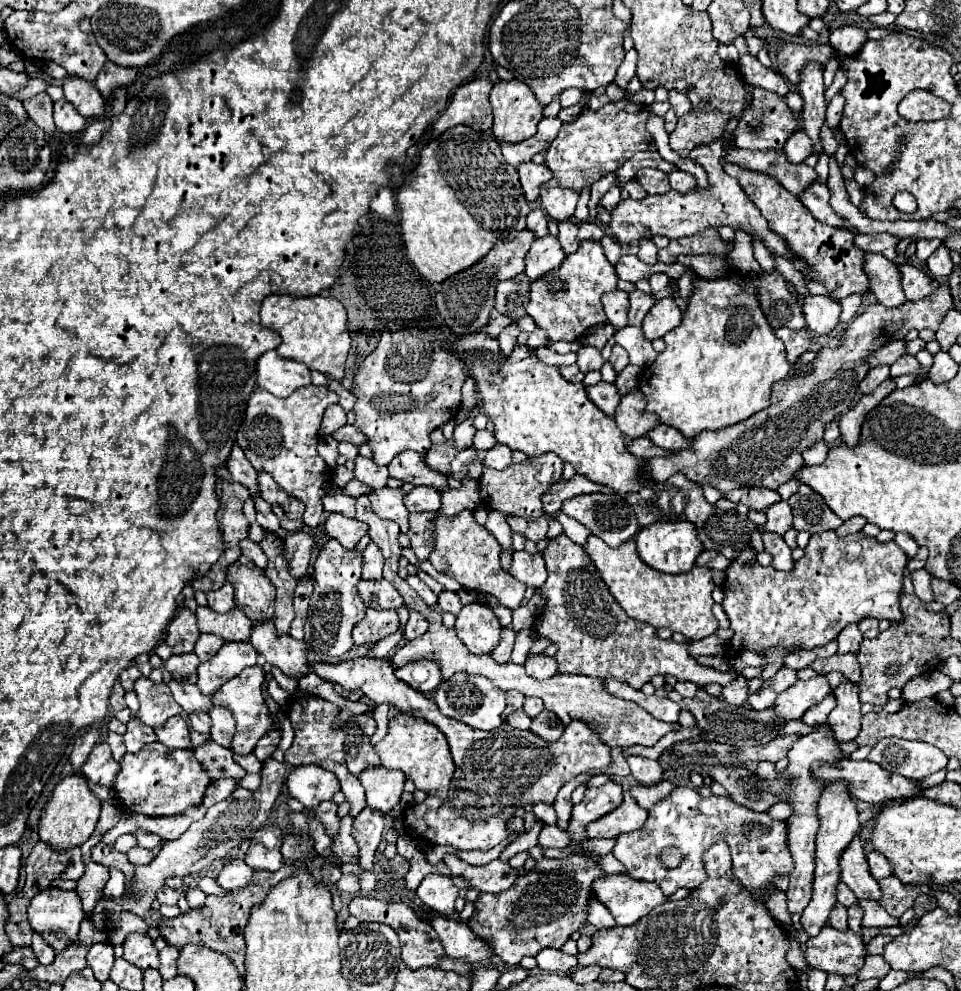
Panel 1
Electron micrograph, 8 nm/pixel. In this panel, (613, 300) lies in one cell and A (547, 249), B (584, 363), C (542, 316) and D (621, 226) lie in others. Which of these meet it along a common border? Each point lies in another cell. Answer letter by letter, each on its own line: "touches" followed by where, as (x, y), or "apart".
A: apart
B: apart
C: touches (602, 304)
D: apart

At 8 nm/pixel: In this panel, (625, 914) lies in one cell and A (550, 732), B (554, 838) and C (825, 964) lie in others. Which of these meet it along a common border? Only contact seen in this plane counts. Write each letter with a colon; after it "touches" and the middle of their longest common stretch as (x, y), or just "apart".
A: apart
B: apart
C: apart

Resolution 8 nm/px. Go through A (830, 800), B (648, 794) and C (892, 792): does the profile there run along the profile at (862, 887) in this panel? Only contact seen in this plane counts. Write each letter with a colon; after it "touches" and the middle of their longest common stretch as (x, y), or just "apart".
A: touches (841, 853)
B: apart
C: apart

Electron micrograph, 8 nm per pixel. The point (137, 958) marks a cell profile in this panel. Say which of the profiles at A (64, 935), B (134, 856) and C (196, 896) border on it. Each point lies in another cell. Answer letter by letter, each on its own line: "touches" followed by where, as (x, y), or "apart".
A: apart
B: apart
C: apart

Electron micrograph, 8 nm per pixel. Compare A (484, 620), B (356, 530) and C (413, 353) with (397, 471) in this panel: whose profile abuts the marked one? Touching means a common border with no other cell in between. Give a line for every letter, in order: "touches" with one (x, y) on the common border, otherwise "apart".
A: apart
B: apart
C: touches (406, 450)

